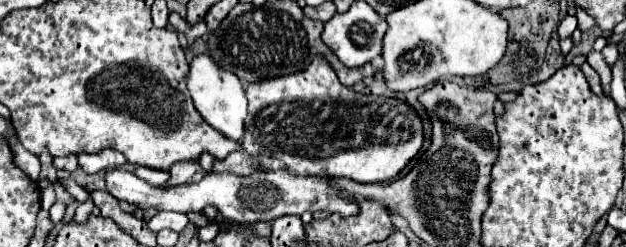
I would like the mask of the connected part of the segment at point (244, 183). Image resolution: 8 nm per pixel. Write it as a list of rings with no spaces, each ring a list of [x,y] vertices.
[[[108,169],[106,171],[106,191],[114,195],[120,201],[128,201],[134,205],[140,205],[142,209],[156,207],[158,211],[202,211],[206,205],[214,205],[222,217],[236,221],[236,223],[260,223],[260,221],[274,221],[282,215],[302,215],[304,211],[318,211],[326,209],[330,213],[338,213],[342,217],[350,217],[358,213],[356,201],[350,201],[350,195],[346,191],[338,191],[328,185],[328,179],[324,177],[302,177],[294,175],[286,169],[276,169],[268,173],[252,173],[246,177],[238,177],[228,171],[212,171],[204,175],[200,183],[186,183],[170,189],[158,189],[148,185],[146,181],[138,179],[134,173],[124,169]]]

